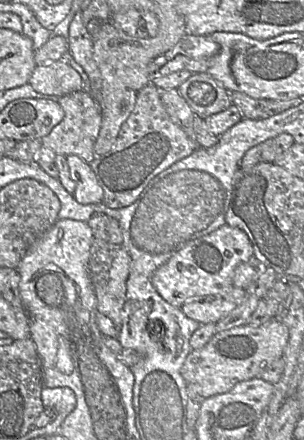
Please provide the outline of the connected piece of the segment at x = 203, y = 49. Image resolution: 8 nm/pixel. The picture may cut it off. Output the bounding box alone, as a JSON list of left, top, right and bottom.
[149,34,220,77]

